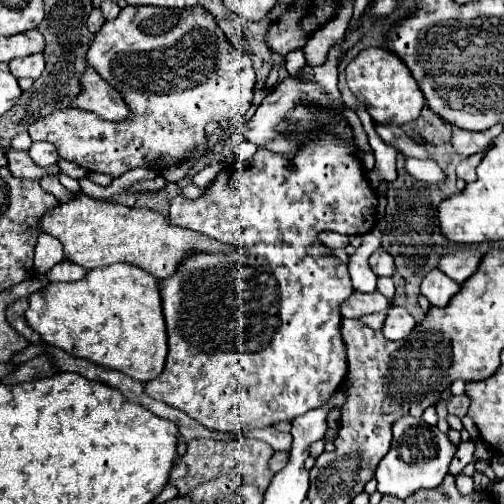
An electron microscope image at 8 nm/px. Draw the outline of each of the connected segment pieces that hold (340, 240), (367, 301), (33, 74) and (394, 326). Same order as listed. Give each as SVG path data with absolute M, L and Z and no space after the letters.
M324 231L320 233L320 241L330 247L330 249L338 249L338 247L346 247L348 245L348 237L340 235L340 233L332 233L332 231Z
M354 291L348 297L348 301L342 303L342 317L360 319L362 315L384 311L388 305L390 305L390 301L378 291L374 291L374 293L358 293L358 291Z
M34 53L34 55L10 61L10 73L16 79L20 79L20 77L36 79L42 75L42 71L44 71L44 55L42 53Z
M392 307L386 317L386 325L382 333L390 341L400 341L408 337L414 327L416 327L416 321L410 317L410 313L406 313L402 307Z

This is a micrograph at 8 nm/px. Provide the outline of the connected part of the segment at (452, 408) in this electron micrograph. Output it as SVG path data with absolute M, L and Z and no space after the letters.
M452 395L448 401L448 413L456 415L456 417L464 417L470 405L470 397L468 395Z

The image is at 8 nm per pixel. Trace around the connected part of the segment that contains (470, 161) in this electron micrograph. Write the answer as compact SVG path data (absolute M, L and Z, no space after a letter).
M476 153L476 155L466 157L466 159L456 167L456 175L458 175L460 179L464 179L466 183L476 181L476 167L478 167L478 163L482 161L482 157L484 157L484 153Z

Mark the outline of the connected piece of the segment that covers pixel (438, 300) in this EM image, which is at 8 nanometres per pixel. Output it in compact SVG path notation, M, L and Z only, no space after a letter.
M432 269L422 281L422 295L430 301L432 307L446 307L448 301L458 293L460 285L446 277L440 269Z

